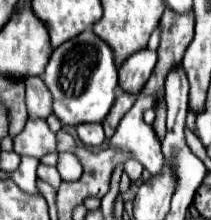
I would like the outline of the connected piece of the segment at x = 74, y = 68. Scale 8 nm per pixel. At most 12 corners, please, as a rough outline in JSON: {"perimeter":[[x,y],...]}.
{"perimeter":[[86,29],[42,79],[64,125],[98,123],[116,99],[108,43]]}

